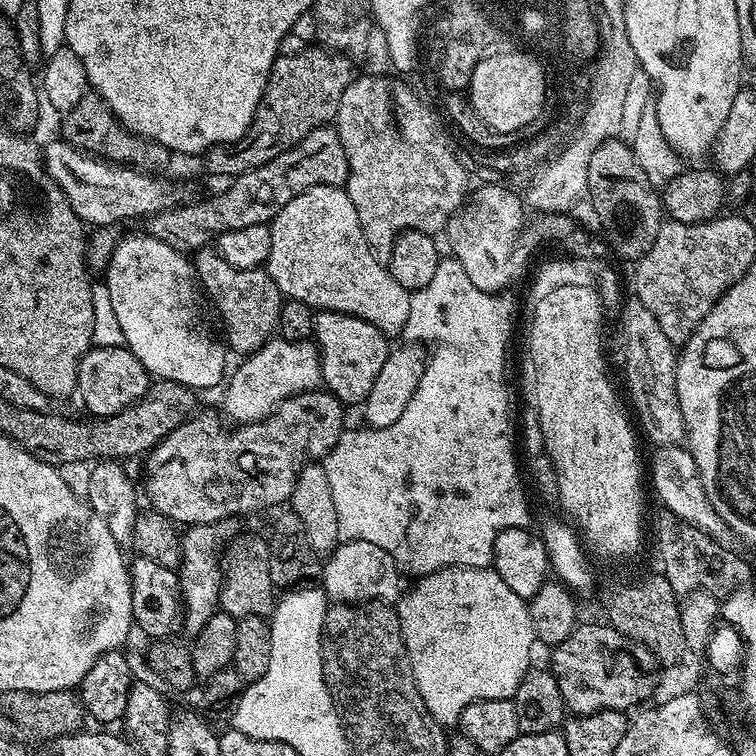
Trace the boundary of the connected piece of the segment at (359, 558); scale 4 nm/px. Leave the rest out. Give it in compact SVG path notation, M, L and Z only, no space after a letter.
M346 540L332 549L328 559L322 566L322 587L329 601L342 604L399 601L402 569L386 550L382 550L382 546L374 546L374 542Z

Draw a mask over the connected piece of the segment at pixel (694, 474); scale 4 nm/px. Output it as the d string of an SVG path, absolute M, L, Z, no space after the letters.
M661 445L654 451L652 458L652 484L657 496L667 507L671 515L698 526L706 534L717 540L720 545L731 547L736 540L733 532L722 518L718 517L712 503L706 498L705 487L701 485L701 476L698 474L697 463L685 447L681 445Z

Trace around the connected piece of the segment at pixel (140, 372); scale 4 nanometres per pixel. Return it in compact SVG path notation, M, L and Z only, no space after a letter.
M127 346L115 348L91 347L80 359L78 366L78 382L76 392L80 400L89 408L91 415L96 418L113 416L126 410L136 400L140 400L148 392L150 373L144 369L142 362Z

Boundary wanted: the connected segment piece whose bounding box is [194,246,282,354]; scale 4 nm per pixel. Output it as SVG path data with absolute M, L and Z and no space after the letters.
M208 246L195 253L194 267L207 299L212 299L213 306L224 319L224 328L228 331L226 344L231 351L233 348L236 352L251 354L273 339L280 323L282 297L263 267L235 268Z

